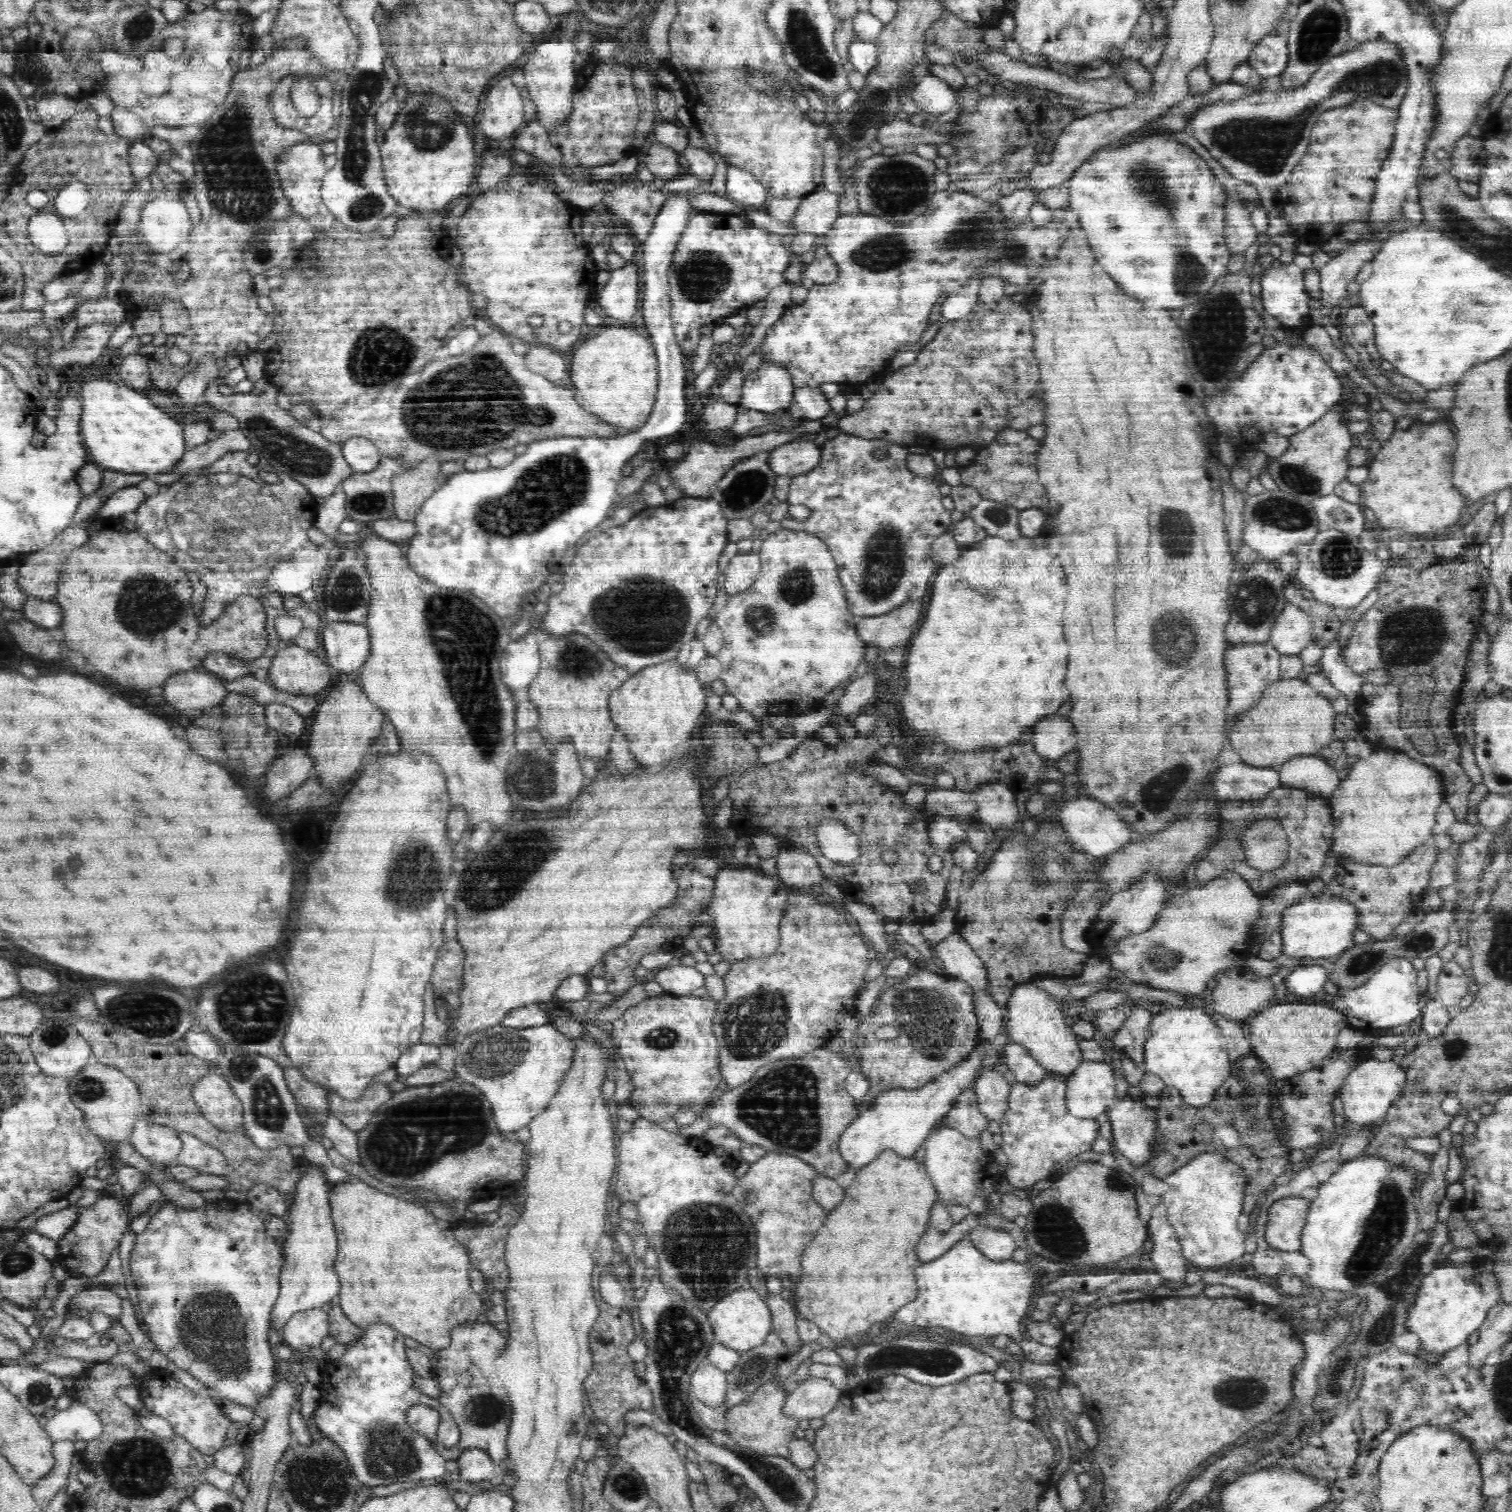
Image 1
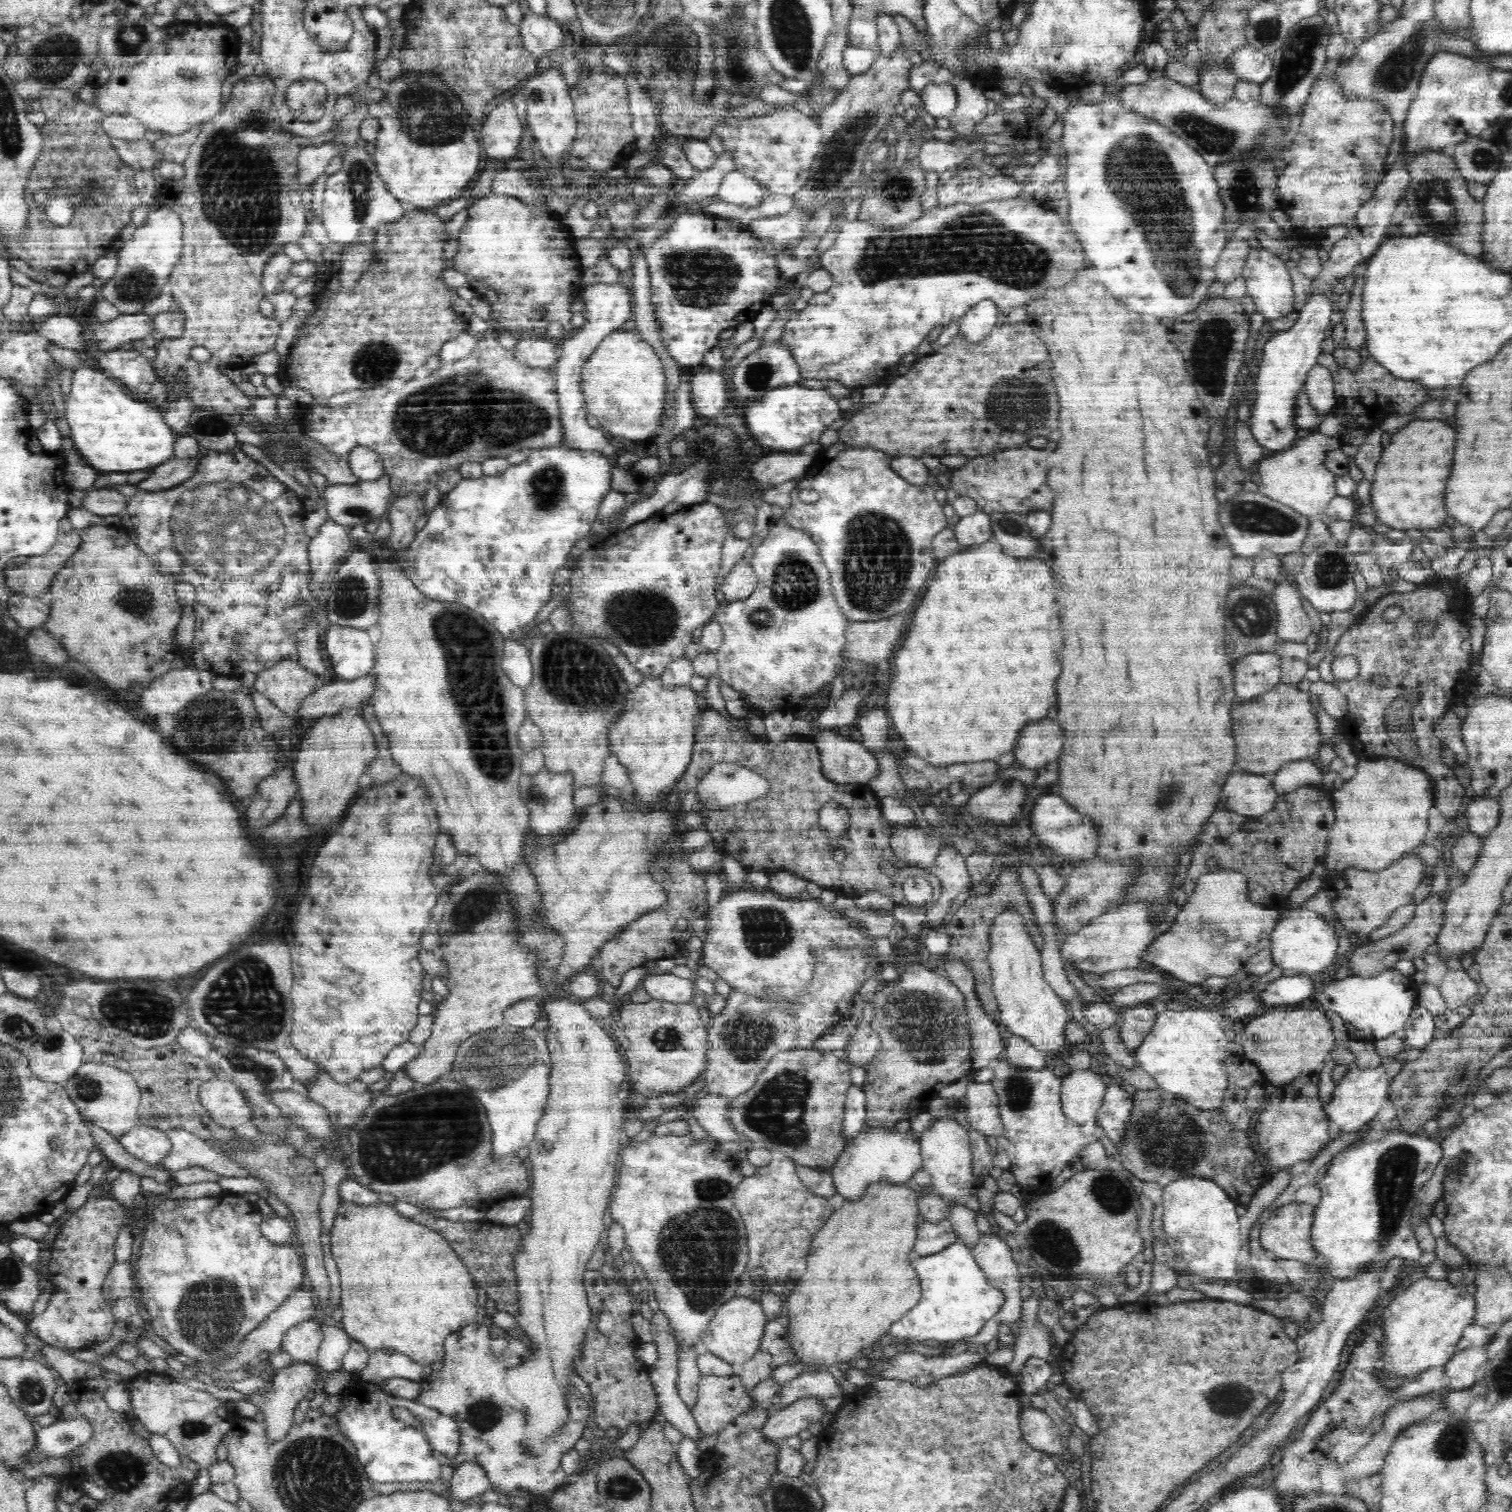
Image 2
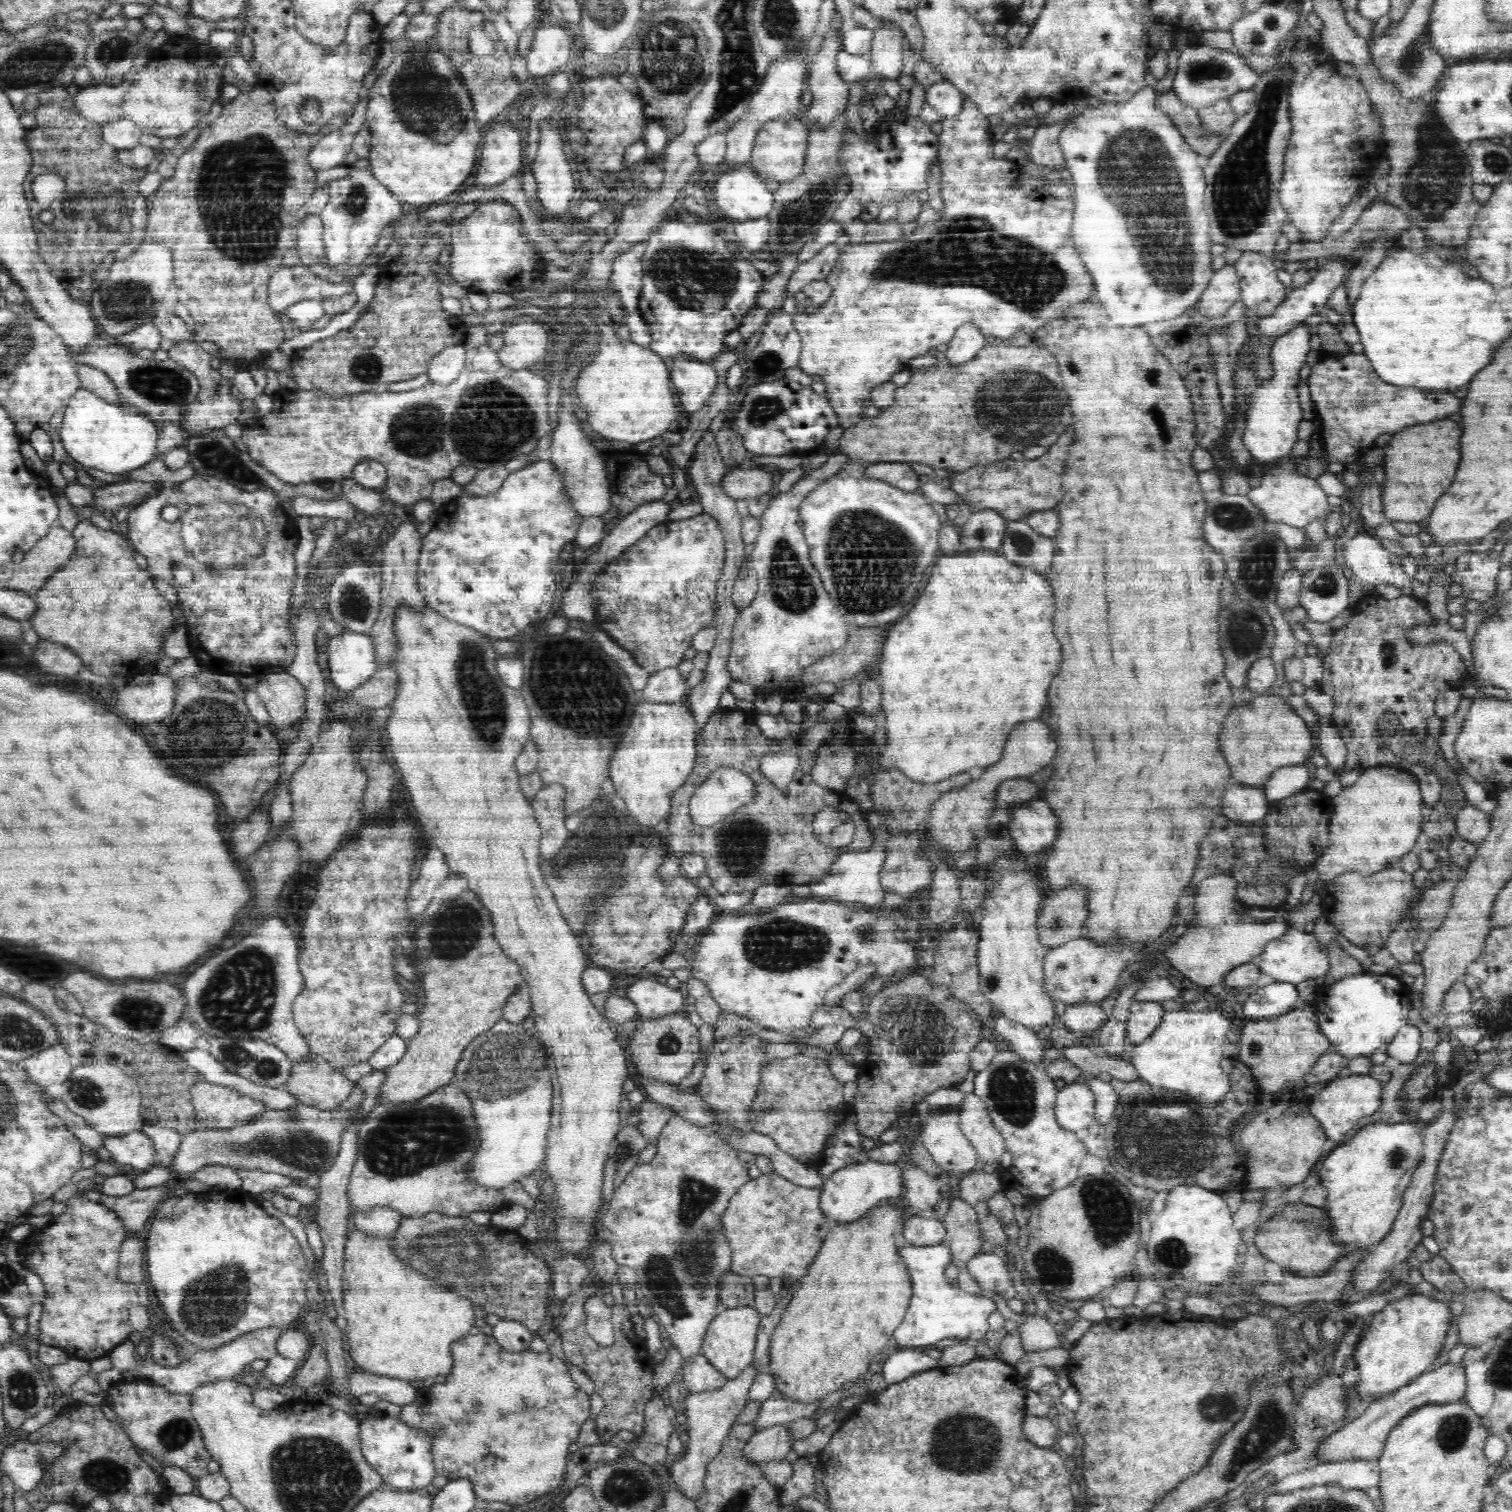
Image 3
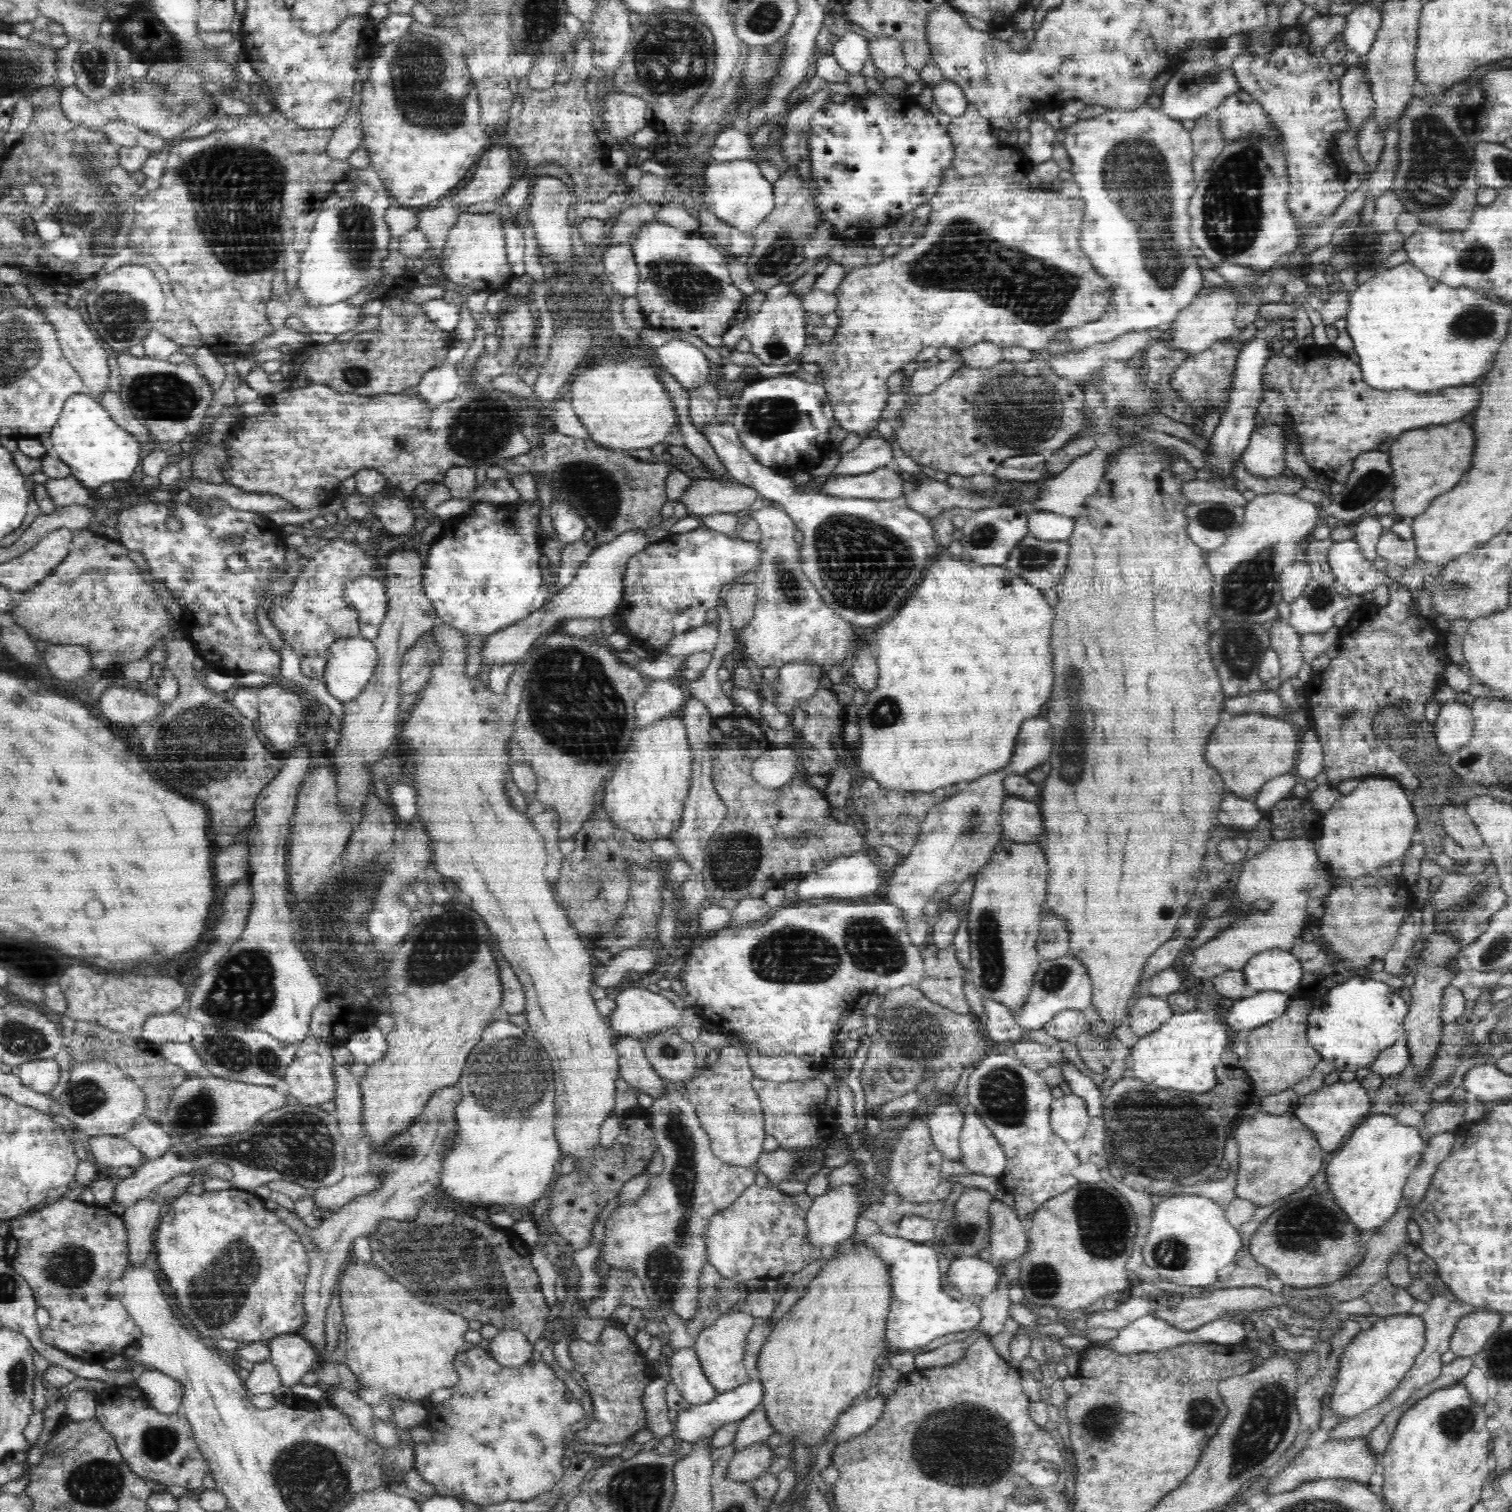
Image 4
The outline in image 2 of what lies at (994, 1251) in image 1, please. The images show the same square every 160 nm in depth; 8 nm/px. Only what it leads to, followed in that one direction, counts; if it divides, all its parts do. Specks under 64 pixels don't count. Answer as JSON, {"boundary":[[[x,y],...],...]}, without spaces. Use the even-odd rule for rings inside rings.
{"boundary":[[[1000,1231],[991,1235],[982,1233],[978,1245],[975,1245],[975,1248],[972,1250],[972,1254],[976,1257],[977,1264],[980,1265],[981,1271],[985,1273],[986,1280],[989,1281],[989,1284],[992,1284],[995,1288],[1000,1288],[1001,1292],[1005,1293],[1005,1304],[997,1315],[984,1323],[984,1326],[978,1334],[968,1336],[968,1338],[964,1338],[964,1340],[955,1341],[951,1348],[946,1346],[946,1349],[944,1349],[942,1353],[944,1355],[963,1353],[968,1350],[968,1344],[982,1348],[993,1338],[998,1336],[999,1324],[1010,1324],[1010,1322],[1015,1322],[1015,1320],[1020,1319],[1021,1316],[1023,1301],[1020,1297],[1020,1274],[1018,1274],[1018,1268],[1016,1268],[1016,1264],[1014,1264],[1014,1260],[1012,1259],[1009,1237]]]}

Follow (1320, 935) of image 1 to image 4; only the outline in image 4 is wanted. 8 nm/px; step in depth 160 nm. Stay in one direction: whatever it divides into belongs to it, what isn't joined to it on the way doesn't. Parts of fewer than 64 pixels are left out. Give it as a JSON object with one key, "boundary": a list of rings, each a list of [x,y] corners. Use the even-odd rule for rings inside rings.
{"boundary":[[[1270,948],[1270,950],[1259,952],[1242,969],[1246,977],[1246,985],[1254,992],[1273,990],[1274,992],[1291,993],[1298,988],[1304,974],[1300,959],[1294,956],[1289,949],[1280,948]]]}

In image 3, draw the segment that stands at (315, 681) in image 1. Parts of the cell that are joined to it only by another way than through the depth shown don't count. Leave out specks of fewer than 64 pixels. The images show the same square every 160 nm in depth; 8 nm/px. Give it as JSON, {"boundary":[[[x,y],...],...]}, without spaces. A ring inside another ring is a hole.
{"boundary":[[[287,671],[260,676],[255,690],[270,715],[270,723],[277,735],[289,729],[305,714],[306,690]]]}

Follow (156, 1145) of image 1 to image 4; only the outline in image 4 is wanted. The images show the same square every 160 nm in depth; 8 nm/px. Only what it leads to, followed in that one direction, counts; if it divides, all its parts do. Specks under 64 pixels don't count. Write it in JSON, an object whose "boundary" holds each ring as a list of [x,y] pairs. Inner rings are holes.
{"boundary":[[[100,1135],[89,1140],[89,1159],[100,1166],[118,1169],[119,1167],[138,1168],[147,1160],[138,1150],[130,1144],[123,1135]]]}

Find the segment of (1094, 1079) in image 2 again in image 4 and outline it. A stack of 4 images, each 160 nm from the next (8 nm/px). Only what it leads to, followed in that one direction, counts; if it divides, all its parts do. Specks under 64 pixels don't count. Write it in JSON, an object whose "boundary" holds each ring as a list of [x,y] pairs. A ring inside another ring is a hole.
{"boundary":[[[1066,1091],[1063,1097],[1054,1098],[1048,1120],[1054,1134],[1062,1140],[1082,1138],[1090,1124],[1085,1100],[1069,1091]]]}

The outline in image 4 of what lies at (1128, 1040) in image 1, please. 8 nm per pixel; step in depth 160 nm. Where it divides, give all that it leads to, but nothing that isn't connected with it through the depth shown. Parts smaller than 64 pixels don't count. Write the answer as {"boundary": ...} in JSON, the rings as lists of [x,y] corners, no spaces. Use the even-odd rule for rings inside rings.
{"boundary":[[[1148,995],[1138,997],[1130,1012],[1129,1026],[1136,1036],[1143,1037],[1158,1030],[1174,1011],[1166,998]]]}

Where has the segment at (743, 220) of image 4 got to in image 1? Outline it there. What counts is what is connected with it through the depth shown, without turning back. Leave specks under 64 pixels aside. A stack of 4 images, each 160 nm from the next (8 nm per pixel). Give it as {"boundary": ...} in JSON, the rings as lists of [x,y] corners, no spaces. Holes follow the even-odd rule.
{"boundary":[[[727,164],[725,187],[728,198],[744,203],[751,208],[767,203],[766,187],[749,172]]]}

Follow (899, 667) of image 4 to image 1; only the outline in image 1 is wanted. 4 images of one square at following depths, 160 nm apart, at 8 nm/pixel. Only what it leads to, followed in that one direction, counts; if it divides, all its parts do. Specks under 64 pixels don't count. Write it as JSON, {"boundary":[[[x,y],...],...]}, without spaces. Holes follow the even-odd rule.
{"boundary":[[[988,536],[963,548],[954,564],[938,567],[922,626],[919,624],[906,646],[900,670],[900,682],[906,684],[896,692],[895,700],[917,744],[944,740],[954,753],[1002,748],[1015,743],[1026,728],[1032,728],[1042,716],[1054,714],[1068,700],[1064,686],[1068,644],[1062,632],[1066,576],[1042,542],[1040,536],[1018,540]]]}

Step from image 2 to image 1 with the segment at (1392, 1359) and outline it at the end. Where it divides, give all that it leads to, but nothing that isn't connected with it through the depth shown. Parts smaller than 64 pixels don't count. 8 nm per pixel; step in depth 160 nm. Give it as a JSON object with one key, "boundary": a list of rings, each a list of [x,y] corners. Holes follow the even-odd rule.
{"boundary":[[[1478,1257],[1474,1262],[1466,1261],[1456,1268],[1436,1266],[1436,1270],[1432,1269],[1423,1278],[1414,1306],[1408,1310],[1405,1320],[1405,1330],[1418,1335],[1422,1352],[1443,1355],[1467,1339],[1474,1338],[1488,1312],[1500,1303],[1500,1280],[1490,1270],[1484,1272],[1485,1262],[1488,1262],[1488,1268],[1492,1266],[1486,1257]]]}

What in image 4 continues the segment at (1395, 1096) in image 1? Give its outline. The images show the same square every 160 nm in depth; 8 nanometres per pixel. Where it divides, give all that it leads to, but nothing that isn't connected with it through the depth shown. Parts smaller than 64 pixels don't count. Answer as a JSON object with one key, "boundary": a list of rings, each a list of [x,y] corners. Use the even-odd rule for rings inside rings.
{"boundary":[[[1335,1082],[1310,1094],[1299,1095],[1293,1114],[1315,1134],[1322,1150],[1331,1155],[1359,1126],[1360,1120],[1369,1114],[1371,1104],[1372,1100],[1368,1100],[1366,1090],[1358,1082]]]}

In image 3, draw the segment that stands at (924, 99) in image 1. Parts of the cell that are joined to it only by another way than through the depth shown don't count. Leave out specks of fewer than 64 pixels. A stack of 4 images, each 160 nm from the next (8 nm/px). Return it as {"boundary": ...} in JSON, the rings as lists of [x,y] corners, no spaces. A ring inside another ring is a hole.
{"boundary":[[[943,79],[927,87],[926,101],[944,117],[956,116],[962,110],[964,96],[958,87]]]}

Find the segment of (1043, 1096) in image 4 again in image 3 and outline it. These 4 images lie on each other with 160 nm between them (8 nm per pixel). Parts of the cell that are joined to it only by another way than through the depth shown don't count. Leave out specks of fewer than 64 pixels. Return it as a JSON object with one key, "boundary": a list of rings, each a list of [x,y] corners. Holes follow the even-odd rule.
{"boundary":[[[998,1051],[992,1062],[984,1070],[976,1071],[975,1075],[973,1093],[983,1100],[993,1125],[1003,1136],[1006,1145],[1006,1152],[1002,1154],[999,1167],[1001,1184],[1006,1189],[1020,1192],[1032,1205],[1077,1180],[1078,1165],[1088,1154],[1084,1143],[1078,1141],[1076,1133],[1062,1128],[1057,1123],[1054,1105],[1059,1090],[1056,1089],[1054,1081],[1041,1065],[1023,1059],[1014,1051]]]}

